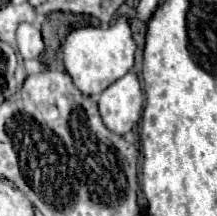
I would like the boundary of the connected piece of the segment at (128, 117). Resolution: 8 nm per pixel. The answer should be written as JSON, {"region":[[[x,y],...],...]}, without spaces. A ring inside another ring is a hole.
{"region":[[[127,72],[123,78],[113,82],[99,96],[99,114],[103,124],[115,134],[127,134],[141,120],[143,92],[135,72]]]}

